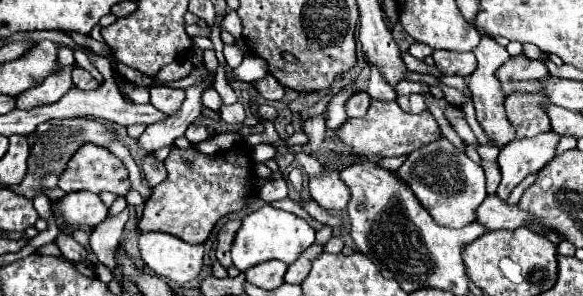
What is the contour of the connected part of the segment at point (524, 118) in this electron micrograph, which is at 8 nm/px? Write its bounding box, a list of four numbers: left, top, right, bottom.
[506,94,550,138]

